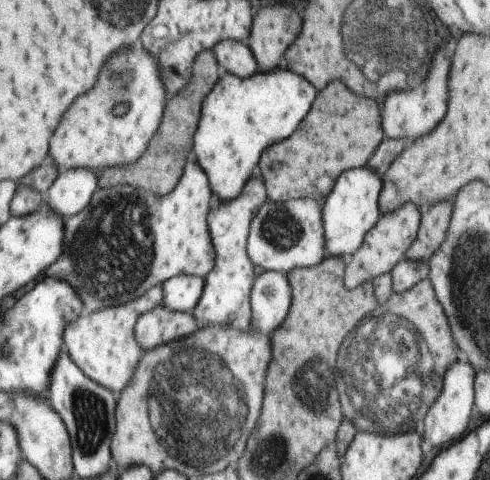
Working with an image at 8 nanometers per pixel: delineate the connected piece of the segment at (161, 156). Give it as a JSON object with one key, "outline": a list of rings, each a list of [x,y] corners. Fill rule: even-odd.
{"outline":[[[205,49],[199,53],[199,63],[195,63],[195,79],[190,79],[186,87],[177,91],[175,95],[169,97],[166,111],[163,114],[161,125],[157,133],[149,141],[146,151],[143,151],[141,158],[135,163],[123,165],[123,167],[107,167],[101,169],[96,174],[100,179],[99,187],[111,187],[117,183],[119,185],[131,185],[143,191],[151,191],[155,195],[167,195],[178,185],[179,178],[182,177],[181,171],[185,166],[185,159],[194,146],[193,131],[197,131],[198,122],[201,121],[202,101],[215,87],[217,79],[225,71],[219,65],[218,59],[215,59],[212,49]]]}

